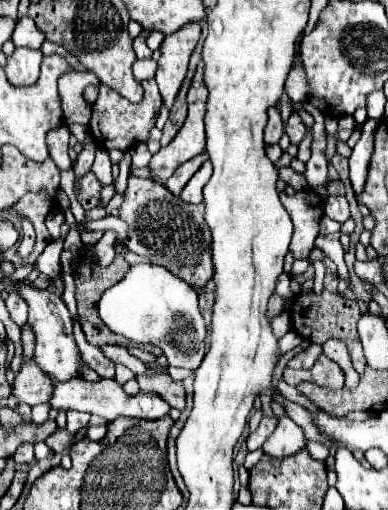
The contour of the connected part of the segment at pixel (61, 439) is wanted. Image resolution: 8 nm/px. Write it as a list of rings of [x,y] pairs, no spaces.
[[[58,429],[54,435],[50,435],[47,441],[47,446],[54,453],[62,453],[66,451],[66,447],[68,445],[72,445],[72,441],[74,441],[74,435],[70,435],[67,429]]]

